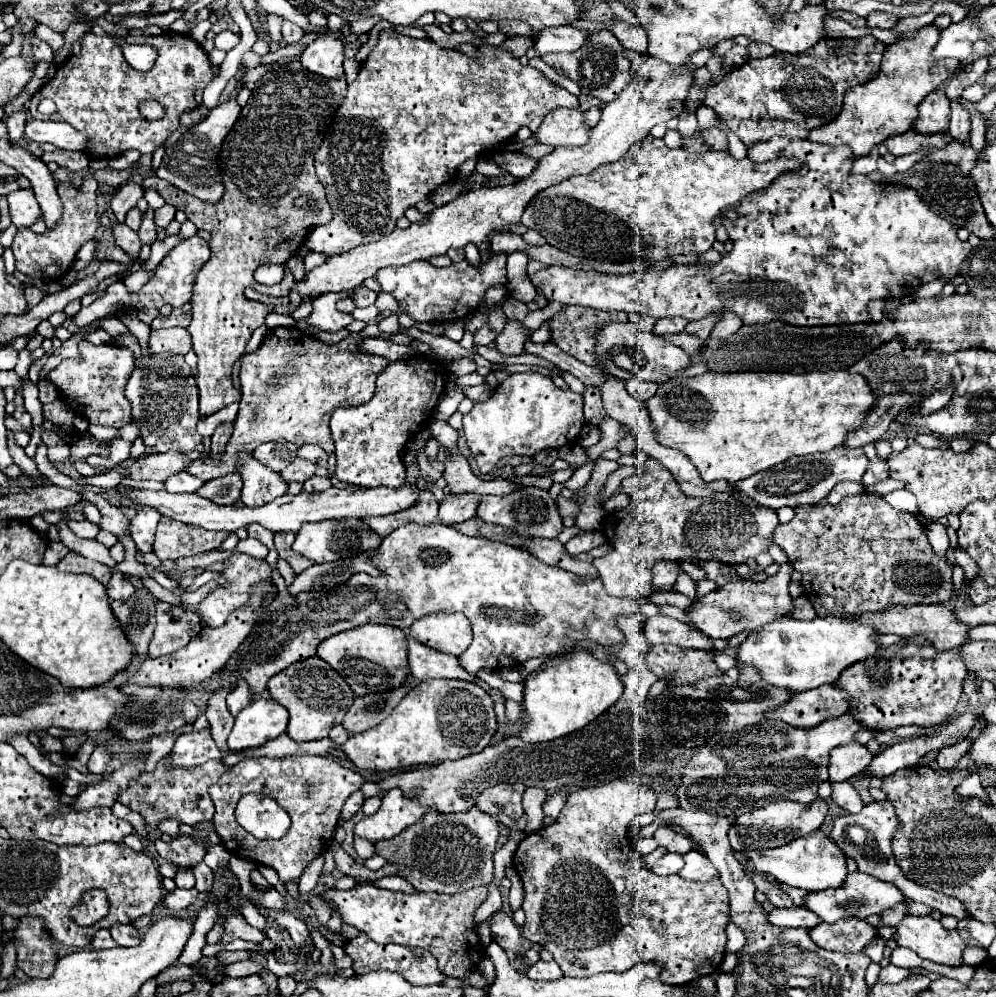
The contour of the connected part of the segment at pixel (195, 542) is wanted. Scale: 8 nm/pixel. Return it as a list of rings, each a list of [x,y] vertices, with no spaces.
[[[167,516],[161,518],[155,534],[153,552],[157,558],[177,560],[181,556],[193,556],[205,550],[217,548],[227,534],[223,532],[207,532],[203,528],[185,526],[183,522],[175,522]]]

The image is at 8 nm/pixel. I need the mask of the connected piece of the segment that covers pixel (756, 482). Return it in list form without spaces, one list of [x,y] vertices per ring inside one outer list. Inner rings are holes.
[[[835,446],[829,452],[817,452],[811,456],[793,456],[791,460],[775,466],[773,474],[755,474],[745,480],[739,480],[731,484],[733,488],[751,494],[753,500],[757,500],[763,506],[769,508],[783,508],[783,506],[801,506],[801,504],[811,504],[823,500],[835,484],[849,480],[849,482],[861,482],[865,468],[869,466],[869,458],[865,456],[863,448],[845,448],[845,446]],[[767,476],[767,478],[765,478]],[[771,480],[775,488],[775,496],[771,496]],[[767,492],[767,494],[763,494]]]

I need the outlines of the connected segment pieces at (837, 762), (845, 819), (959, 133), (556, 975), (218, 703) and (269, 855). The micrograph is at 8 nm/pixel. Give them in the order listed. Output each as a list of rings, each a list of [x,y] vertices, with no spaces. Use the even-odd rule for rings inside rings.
[[[849,742],[843,746],[837,746],[831,750],[831,760],[829,760],[829,780],[831,782],[843,782],[849,780],[861,772],[867,770],[871,764],[873,754],[857,742]]]
[[[889,800],[883,802],[871,802],[864,806],[858,814],[848,814],[837,817],[833,823],[833,830],[830,833],[830,839],[843,850],[843,854],[847,858],[853,858],[859,866],[859,872],[865,872],[877,880],[883,882],[891,882],[895,884],[907,900],[915,900],[915,902],[923,902],[927,906],[931,906],[933,910],[939,910],[941,914],[949,914],[955,918],[967,918],[967,910],[965,906],[951,896],[945,896],[943,892],[935,892],[931,888],[923,888],[911,880],[907,880],[901,872],[901,868],[895,862],[893,850],[891,850],[891,840],[893,840],[893,830],[899,828],[899,820],[895,814],[895,808],[891,806]]]
[[[955,98],[951,100],[951,124],[949,134],[957,140],[969,140],[969,112],[961,106],[961,102]]]
[[[539,960],[527,970],[527,976],[533,980],[559,980],[559,978],[563,978],[563,972],[553,960],[551,962]]]
[[[221,686],[221,690],[215,690],[213,698],[209,698],[207,704],[207,720],[211,724],[211,730],[215,732],[215,742],[219,742],[219,746],[223,748],[227,748],[225,740],[233,728],[233,716],[225,706],[225,698],[231,690],[231,686]]]
[[[287,756],[287,758],[243,758],[235,764],[217,784],[209,788],[209,796],[215,804],[213,826],[221,838],[225,850],[237,858],[253,860],[261,866],[269,866],[279,874],[283,884],[297,882],[305,866],[317,856],[329,850],[333,832],[339,822],[345,800],[359,790],[365,780],[359,772],[341,766],[339,762],[323,756]],[[247,792],[263,792],[281,804],[291,818],[291,828],[279,840],[257,840],[247,834],[235,820],[235,806]]]

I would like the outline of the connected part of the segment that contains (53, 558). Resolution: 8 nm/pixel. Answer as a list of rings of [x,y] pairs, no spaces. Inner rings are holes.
[[[49,542],[47,552],[43,556],[43,564],[47,566],[55,566],[59,558],[63,558],[63,554],[67,554],[67,548],[61,542]]]

